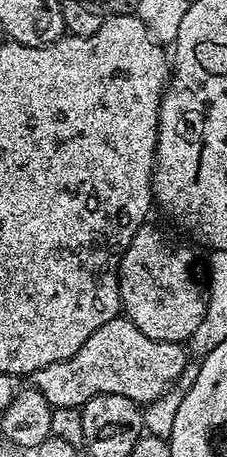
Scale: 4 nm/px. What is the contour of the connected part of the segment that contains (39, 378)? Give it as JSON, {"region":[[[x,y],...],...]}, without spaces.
{"region":[[[118,316],[97,329],[95,336],[91,336],[75,356],[35,371],[31,376],[31,386],[54,408],[76,410],[100,394],[127,396],[127,400],[132,402],[148,404],[174,389],[181,373],[190,369],[190,351],[185,349],[180,342],[151,340],[151,336],[143,336],[129,318]]]}

